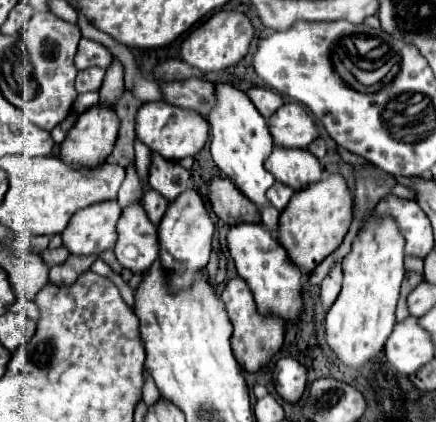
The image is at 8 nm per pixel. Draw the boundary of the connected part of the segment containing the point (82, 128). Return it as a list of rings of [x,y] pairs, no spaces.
[[[95,104],[89,110],[85,110],[79,116],[77,124],[69,130],[67,138],[61,144],[61,158],[67,164],[73,164],[73,166],[91,168],[91,166],[103,164],[105,158],[111,154],[115,142],[117,142],[117,134],[119,134],[119,116],[117,116],[117,112],[107,104]]]

